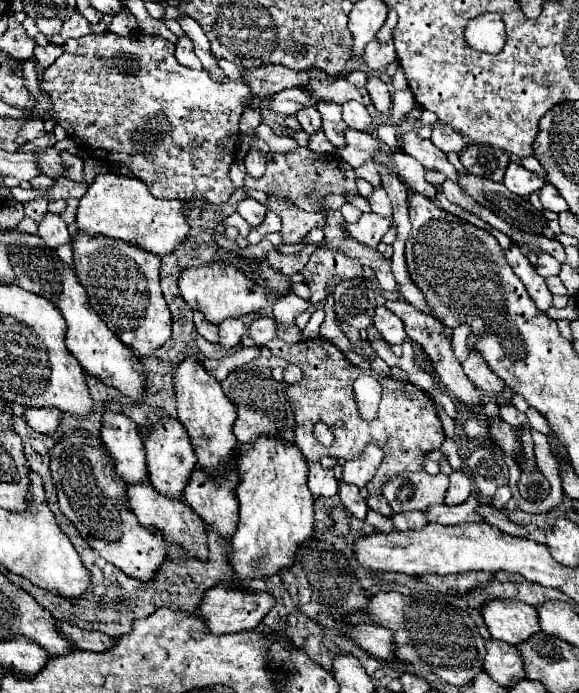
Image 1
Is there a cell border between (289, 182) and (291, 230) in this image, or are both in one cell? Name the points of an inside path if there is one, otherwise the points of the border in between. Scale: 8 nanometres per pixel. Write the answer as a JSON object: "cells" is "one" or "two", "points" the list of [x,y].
{"cells":"two","points":[[269,195],[289,200],[294,206],[306,212],[326,211]]}

